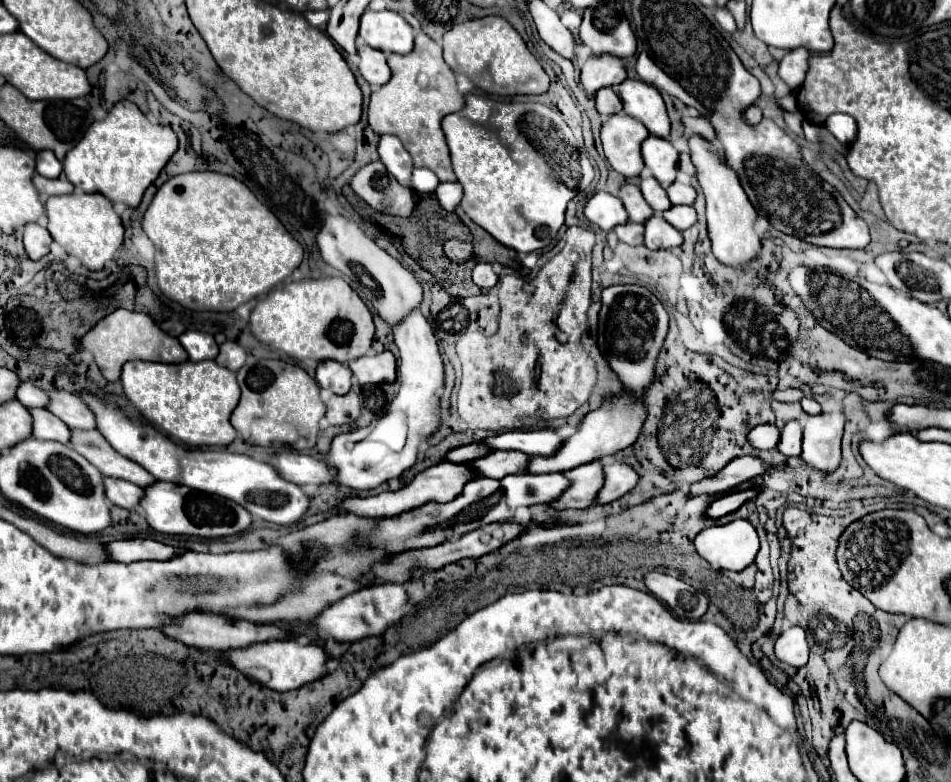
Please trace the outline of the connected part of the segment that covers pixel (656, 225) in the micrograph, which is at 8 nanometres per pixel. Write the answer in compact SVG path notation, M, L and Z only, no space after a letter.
M652 214L646 222L644 222L646 234L644 234L644 244L652 250L658 248L672 248L672 246L680 246L682 244L682 232L676 230L672 224L668 224L664 220L662 214Z

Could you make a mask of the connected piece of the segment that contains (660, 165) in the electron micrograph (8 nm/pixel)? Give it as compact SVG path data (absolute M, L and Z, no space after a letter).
M650 134L642 142L642 158L646 166L652 170L652 176L664 188L668 188L674 182L678 168L678 150L670 144L670 140Z

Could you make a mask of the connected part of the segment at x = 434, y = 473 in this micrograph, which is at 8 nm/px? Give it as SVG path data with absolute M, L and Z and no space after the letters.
M440 462L424 472L420 472L410 484L406 484L404 488L396 490L396 492L382 492L378 496L370 496L370 498L348 498L342 504L342 510L358 514L358 516L376 516L376 518L386 518L386 516L398 516L402 512L420 508L428 502L450 502L454 500L458 494L462 494L464 484L468 484L470 480L478 478L480 474L470 466L470 464L454 464L454 462Z

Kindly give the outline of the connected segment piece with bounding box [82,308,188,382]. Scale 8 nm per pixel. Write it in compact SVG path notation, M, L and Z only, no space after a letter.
M116 310L108 314L100 324L96 324L84 338L82 348L92 352L98 368L102 370L108 382L116 382L120 378L120 370L128 360L150 360L150 362L186 362L188 352L182 348L178 338L168 336L162 332L148 314L130 312L130 310Z

